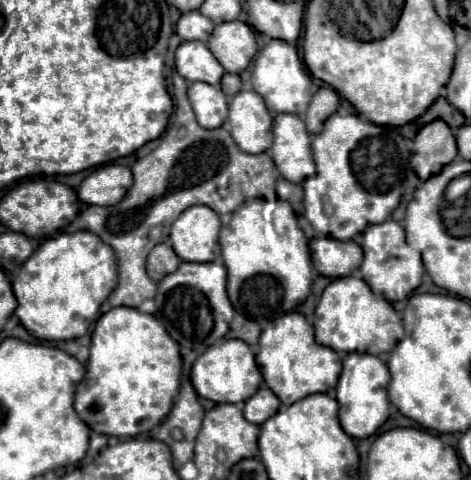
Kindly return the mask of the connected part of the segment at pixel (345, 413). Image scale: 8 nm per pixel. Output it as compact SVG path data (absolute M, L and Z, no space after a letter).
M352 352L344 358L342 374L336 386L336 400L340 404L340 412L338 412L340 426L348 436L358 440L368 438L388 420L388 408L390 408L388 394L386 394L388 382L390 382L388 366L378 356Z

